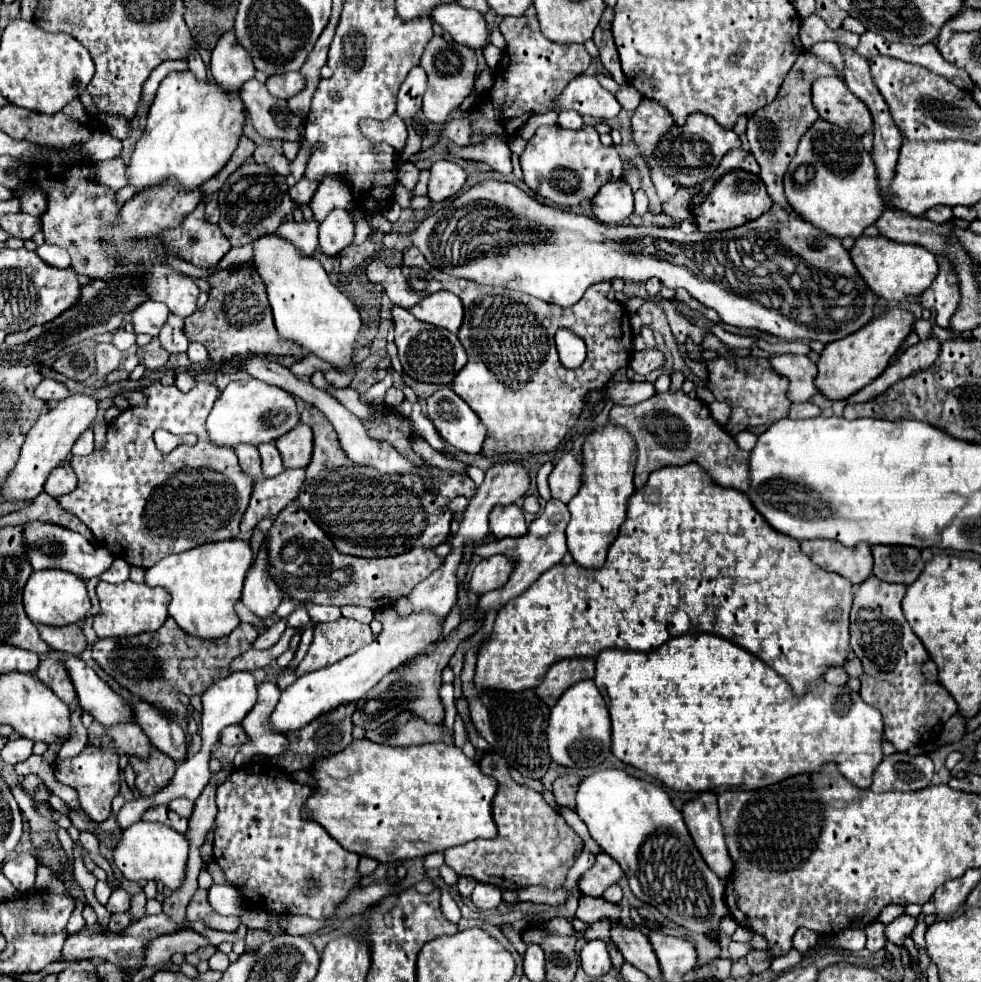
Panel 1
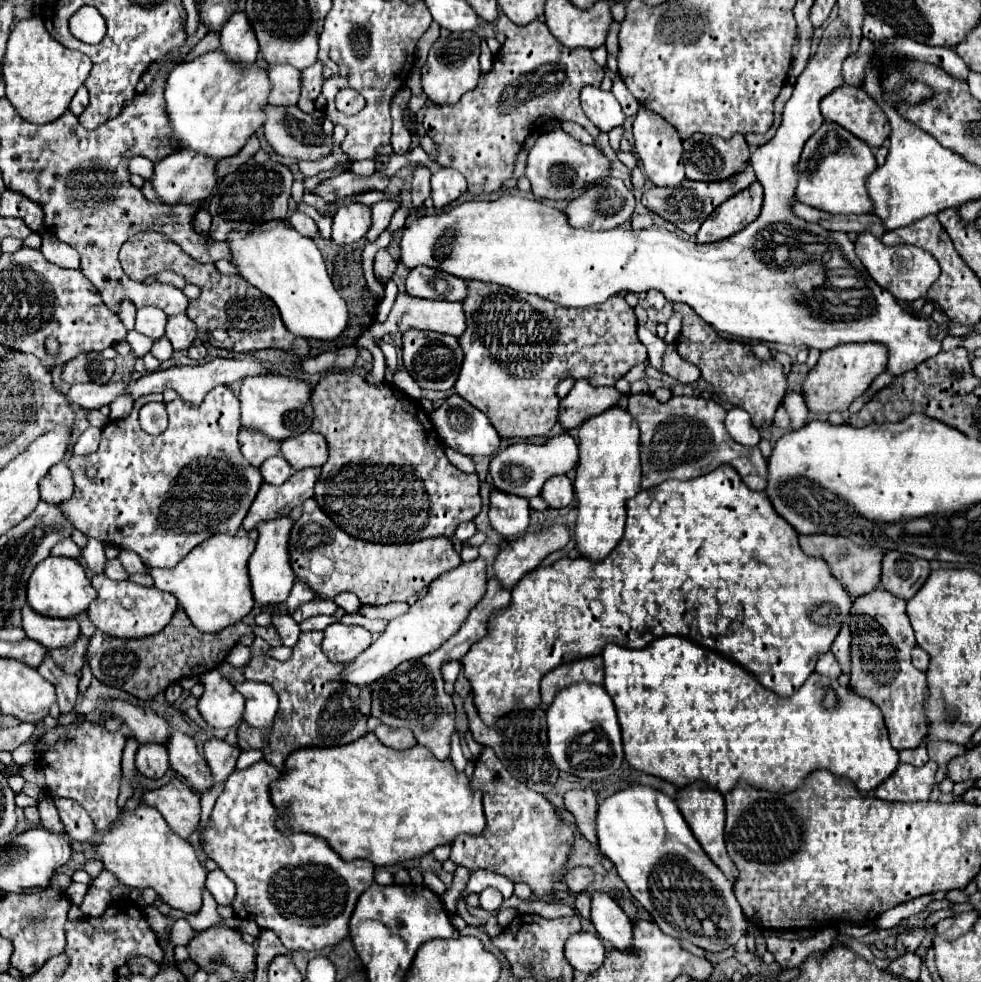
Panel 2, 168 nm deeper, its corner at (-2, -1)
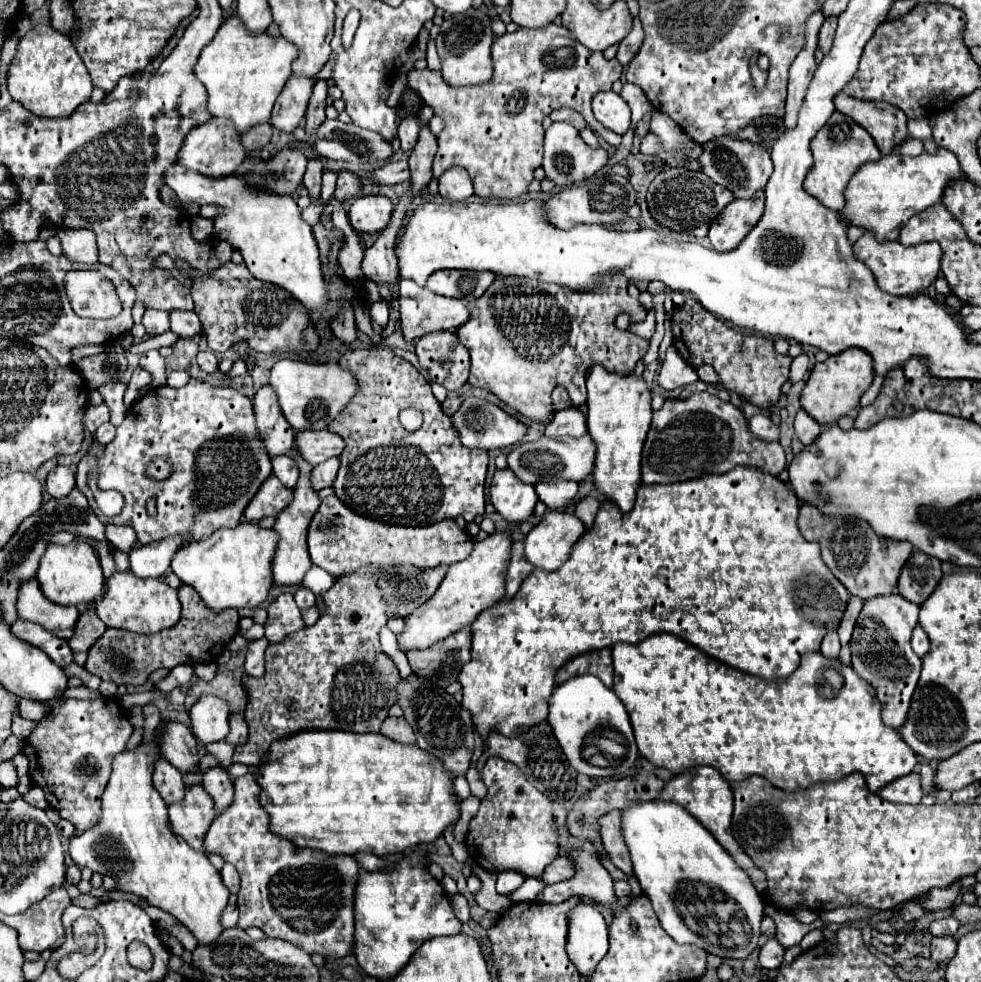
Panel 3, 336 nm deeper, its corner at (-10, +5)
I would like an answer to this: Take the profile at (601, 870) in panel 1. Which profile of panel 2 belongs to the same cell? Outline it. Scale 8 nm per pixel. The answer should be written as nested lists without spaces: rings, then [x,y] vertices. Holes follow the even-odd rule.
[[[577,866],[577,868],[565,872],[563,882],[567,884],[567,888],[569,888],[573,894],[579,894],[581,890],[587,890],[589,884],[593,882],[593,872],[591,872],[589,868]]]

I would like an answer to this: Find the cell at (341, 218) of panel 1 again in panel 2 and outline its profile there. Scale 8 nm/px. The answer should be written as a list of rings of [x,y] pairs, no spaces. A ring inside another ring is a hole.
[[[365,204],[341,206],[333,216],[333,242],[351,244],[361,240],[371,226],[371,208]]]

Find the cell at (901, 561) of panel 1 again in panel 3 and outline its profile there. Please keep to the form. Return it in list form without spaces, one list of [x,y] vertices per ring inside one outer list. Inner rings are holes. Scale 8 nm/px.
[[[917,550],[911,554],[901,570],[897,592],[909,602],[923,604],[939,584],[941,576],[941,562]]]

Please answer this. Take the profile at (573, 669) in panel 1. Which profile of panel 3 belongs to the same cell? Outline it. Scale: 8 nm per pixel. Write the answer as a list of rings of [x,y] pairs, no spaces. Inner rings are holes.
[[[603,648],[603,650],[595,650],[595,652],[587,652],[581,654],[573,660],[569,660],[567,664],[563,664],[557,674],[555,674],[555,682],[563,684],[565,680],[579,676],[579,674],[593,674],[597,676],[605,686],[611,686],[613,682],[613,660],[611,660],[611,648]]]

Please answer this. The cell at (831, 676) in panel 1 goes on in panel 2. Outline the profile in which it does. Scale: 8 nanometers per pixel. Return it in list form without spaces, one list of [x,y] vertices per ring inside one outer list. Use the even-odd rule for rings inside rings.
[[[825,652],[817,658],[817,666],[815,666],[815,672],[817,674],[823,674],[823,676],[829,676],[829,678],[837,678],[841,674],[841,668],[839,668],[839,662],[835,660],[833,652]]]

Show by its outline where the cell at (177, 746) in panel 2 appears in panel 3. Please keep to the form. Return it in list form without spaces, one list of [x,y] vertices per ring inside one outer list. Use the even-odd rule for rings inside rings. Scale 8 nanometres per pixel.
[[[221,766],[207,768],[203,772],[201,786],[215,800],[215,810],[217,812],[221,812],[223,808],[227,808],[231,804],[231,800],[233,800],[233,782]]]

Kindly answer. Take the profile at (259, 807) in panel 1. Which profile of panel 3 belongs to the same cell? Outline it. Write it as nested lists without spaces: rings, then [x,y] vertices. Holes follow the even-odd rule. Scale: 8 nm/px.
[[[251,770],[241,778],[233,780],[235,784],[235,798],[233,802],[211,822],[203,848],[207,854],[215,852],[225,862],[231,862],[237,872],[241,874],[241,890],[237,894],[239,906],[239,926],[249,928],[257,926],[265,932],[267,938],[287,940],[305,952],[313,954],[319,952],[325,958],[341,958],[353,946],[355,922],[353,922],[353,902],[355,902],[355,888],[359,880],[361,866],[353,856],[329,856],[319,850],[311,848],[297,848],[287,838],[269,830],[269,814],[259,804],[259,784],[257,772]]]

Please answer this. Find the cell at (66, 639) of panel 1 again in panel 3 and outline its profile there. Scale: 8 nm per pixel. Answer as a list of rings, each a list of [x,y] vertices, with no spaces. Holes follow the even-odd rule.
[[[35,578],[21,584],[17,598],[17,612],[23,620],[31,620],[65,640],[73,636],[73,628],[79,618],[75,606],[59,606],[47,600]]]

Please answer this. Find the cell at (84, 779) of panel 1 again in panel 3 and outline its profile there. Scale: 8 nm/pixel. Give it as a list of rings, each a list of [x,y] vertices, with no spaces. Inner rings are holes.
[[[67,698],[55,706],[51,716],[41,720],[25,740],[23,754],[29,758],[29,776],[33,778],[33,784],[43,788],[47,802],[61,818],[73,822],[79,832],[85,832],[99,822],[101,796],[111,774],[111,762],[125,750],[131,734],[133,728],[125,712],[111,698],[109,702],[107,698]]]

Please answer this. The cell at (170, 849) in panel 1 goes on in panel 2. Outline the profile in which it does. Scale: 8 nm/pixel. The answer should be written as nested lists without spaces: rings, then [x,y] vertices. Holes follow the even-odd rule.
[[[139,802],[135,810],[123,810],[119,818],[119,826],[91,842],[95,846],[97,860],[101,860],[105,870],[109,870],[119,882],[111,890],[111,896],[129,896],[131,890],[153,888],[171,908],[185,914],[197,914],[201,910],[207,872],[201,866],[195,848],[187,840],[175,836],[163,816],[145,802]]]

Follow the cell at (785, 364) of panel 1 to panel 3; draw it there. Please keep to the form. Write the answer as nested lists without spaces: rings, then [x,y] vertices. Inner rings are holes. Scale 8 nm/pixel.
[[[801,408],[795,416],[795,434],[797,434],[797,438],[803,444],[811,444],[819,436],[819,432],[821,432],[821,424],[815,418],[807,416],[805,410]]]

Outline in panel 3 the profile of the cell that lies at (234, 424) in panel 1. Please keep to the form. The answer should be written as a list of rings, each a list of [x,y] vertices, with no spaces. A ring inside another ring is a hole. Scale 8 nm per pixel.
[[[291,358],[279,360],[269,374],[271,390],[277,396],[279,408],[293,430],[323,430],[349,404],[357,386],[355,378],[339,370],[339,364],[307,364]]]

